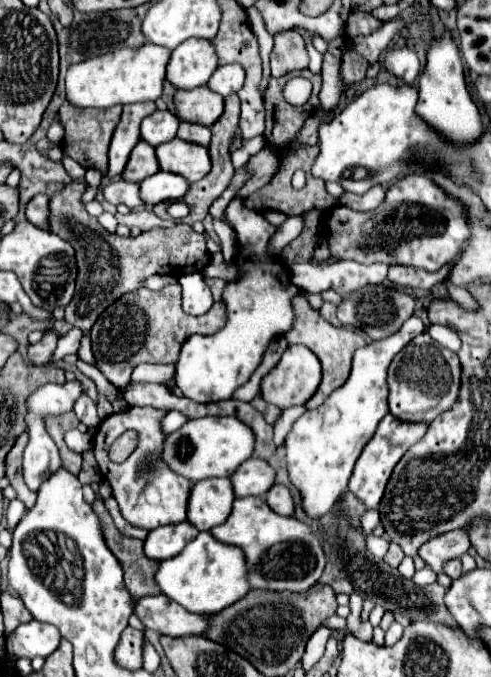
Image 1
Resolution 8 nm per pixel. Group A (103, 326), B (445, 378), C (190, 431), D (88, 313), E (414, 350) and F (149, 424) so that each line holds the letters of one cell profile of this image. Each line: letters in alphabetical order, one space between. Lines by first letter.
A
B E
C
D
F

